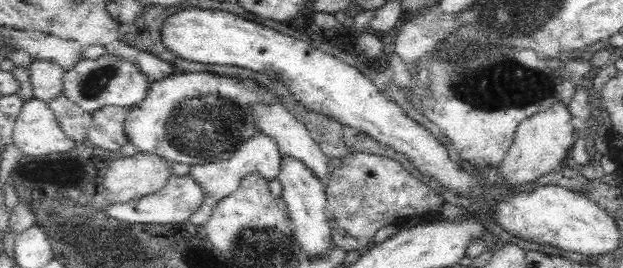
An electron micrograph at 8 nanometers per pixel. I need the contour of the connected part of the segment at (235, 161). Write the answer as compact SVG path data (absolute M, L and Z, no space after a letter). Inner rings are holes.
M255 131L252 138L243 142L237 152L227 160L212 163L189 165L189 175L204 189L206 203L212 207L226 194L232 194L238 188L240 178L250 173L260 173L266 180L277 178L284 156L280 153L279 144L265 132Z

